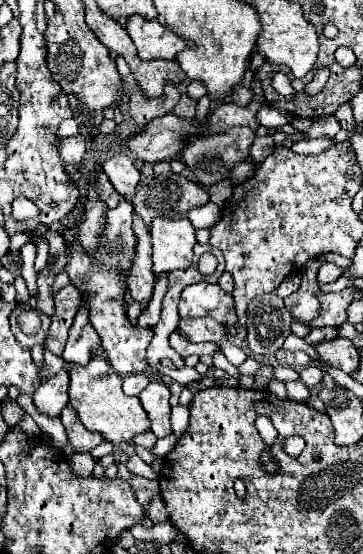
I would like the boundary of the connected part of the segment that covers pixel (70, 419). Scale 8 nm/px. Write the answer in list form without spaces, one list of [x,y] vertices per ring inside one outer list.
[[[65,406],[61,410],[61,422],[67,430],[67,438],[69,438],[69,444],[73,448],[73,452],[91,452],[95,446],[99,446],[103,442],[101,434],[93,434],[89,430],[85,430],[85,426],[81,426],[79,418],[75,416],[73,412],[73,406]]]

